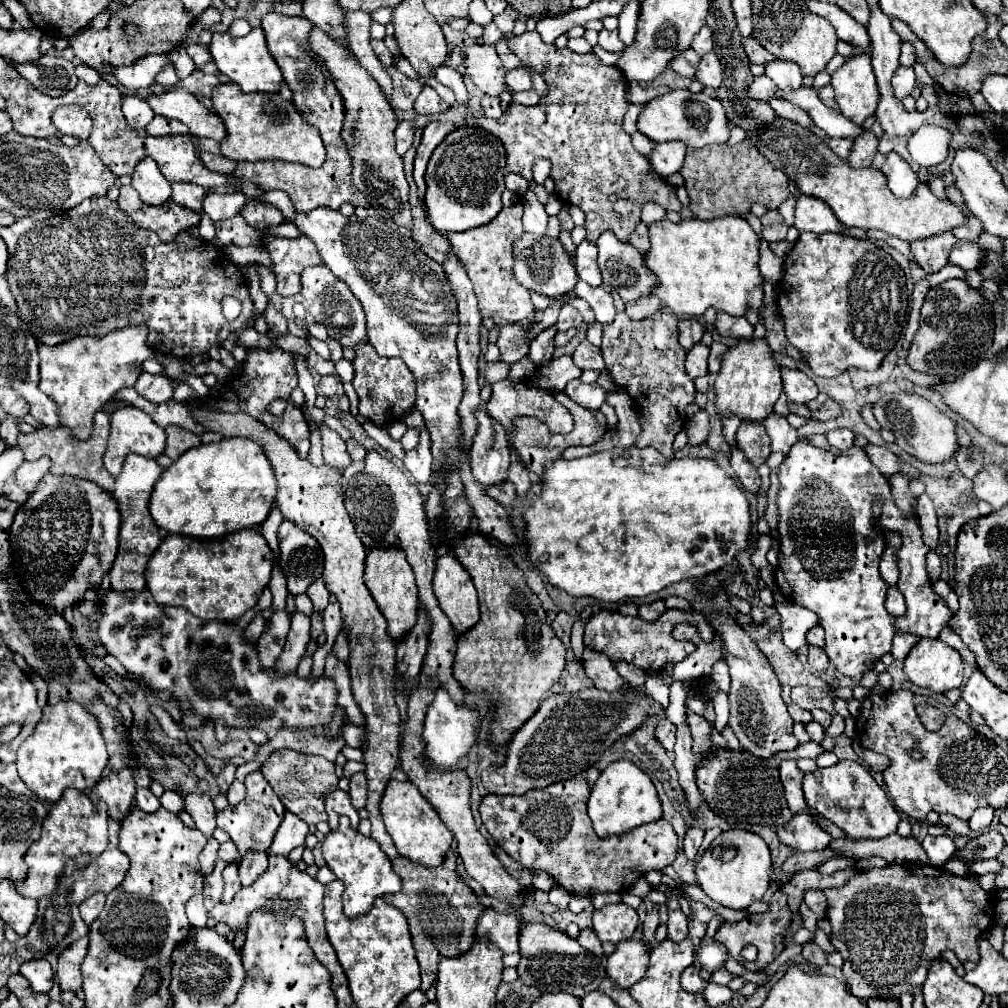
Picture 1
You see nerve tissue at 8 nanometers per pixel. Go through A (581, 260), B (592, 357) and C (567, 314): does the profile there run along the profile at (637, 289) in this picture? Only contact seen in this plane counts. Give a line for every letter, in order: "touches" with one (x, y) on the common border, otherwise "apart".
A: touches (597, 264)
B: apart
C: apart

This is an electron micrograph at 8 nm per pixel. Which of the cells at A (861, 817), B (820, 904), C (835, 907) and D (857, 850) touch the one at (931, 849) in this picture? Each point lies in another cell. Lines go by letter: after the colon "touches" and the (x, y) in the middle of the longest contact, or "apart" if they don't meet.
A: apart
B: apart
C: touches (934, 866)
D: touches (924, 852)

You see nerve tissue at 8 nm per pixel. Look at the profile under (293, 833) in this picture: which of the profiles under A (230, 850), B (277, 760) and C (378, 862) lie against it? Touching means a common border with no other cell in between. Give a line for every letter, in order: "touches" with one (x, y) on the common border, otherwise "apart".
A: apart
B: touches (298, 816)
C: apart

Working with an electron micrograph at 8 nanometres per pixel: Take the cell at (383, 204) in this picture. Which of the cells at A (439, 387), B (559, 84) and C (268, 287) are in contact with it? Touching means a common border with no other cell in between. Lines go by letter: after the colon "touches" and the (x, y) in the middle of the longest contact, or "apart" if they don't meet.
A: touches (386, 220)
B: apart
C: apart

